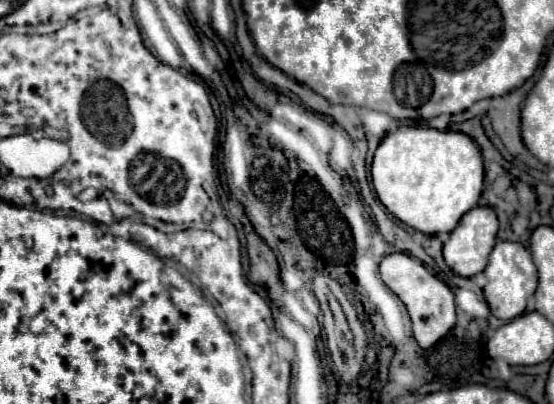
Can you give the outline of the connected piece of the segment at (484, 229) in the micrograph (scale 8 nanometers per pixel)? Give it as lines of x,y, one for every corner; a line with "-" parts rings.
473,207
469,213
465,213
465,217
461,217
457,229
453,229
447,243
443,245
445,263
461,277
473,277
473,275
481,273
485,269
487,257
495,245
497,227
499,227
497,215
491,207

